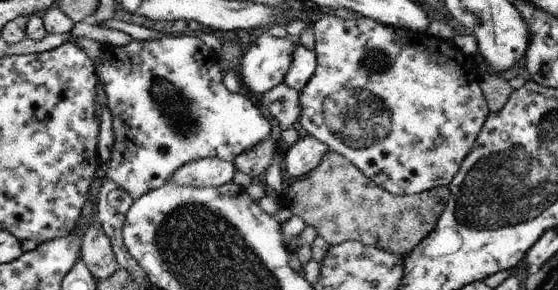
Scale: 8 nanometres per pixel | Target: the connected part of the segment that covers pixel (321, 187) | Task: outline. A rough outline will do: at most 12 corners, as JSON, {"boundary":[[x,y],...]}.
{"boundary":[[345,156],[285,188],[331,246],[404,258],[431,234],[448,186],[395,196]]}

